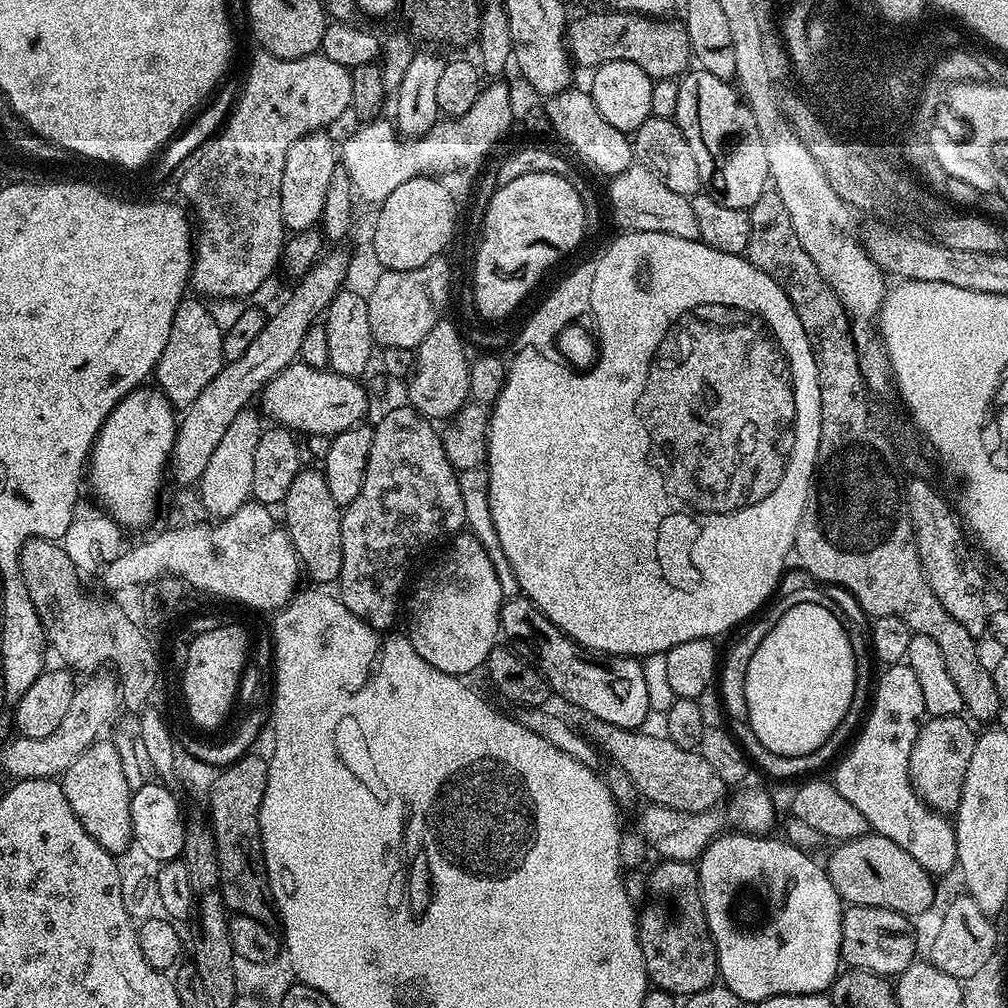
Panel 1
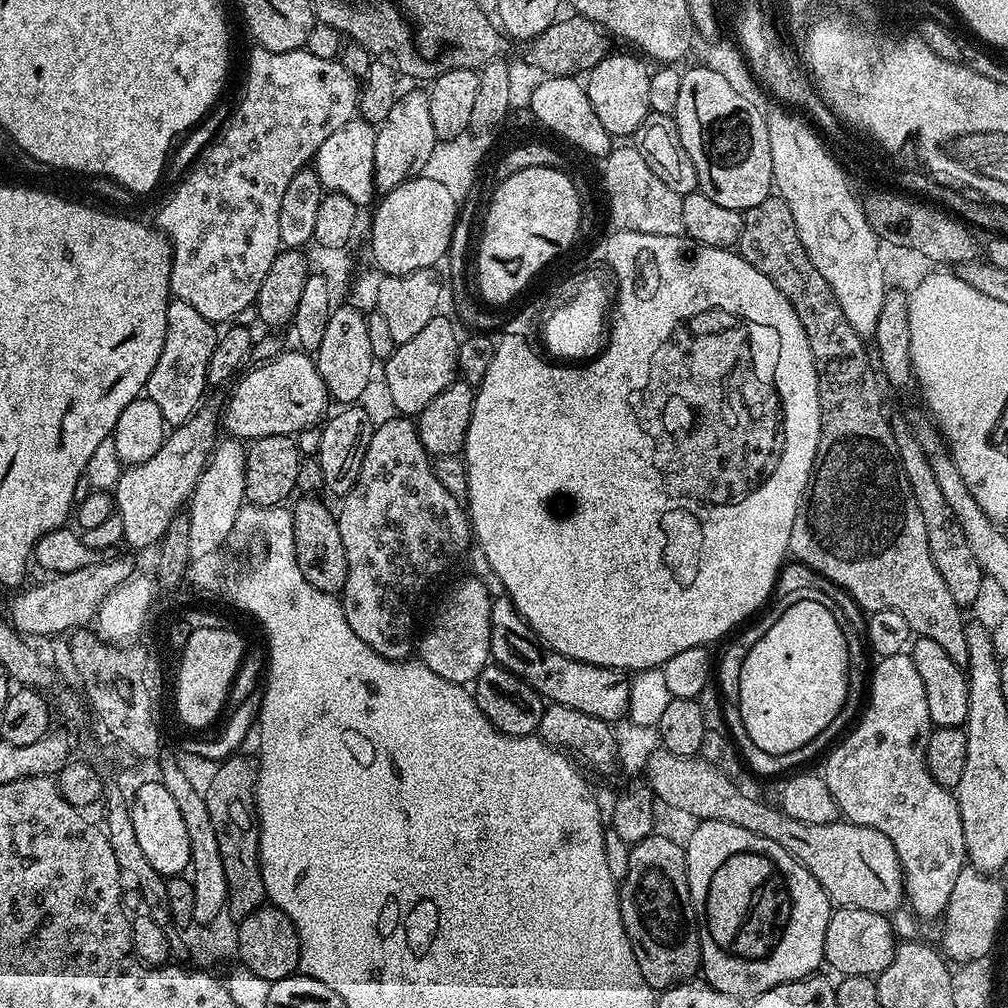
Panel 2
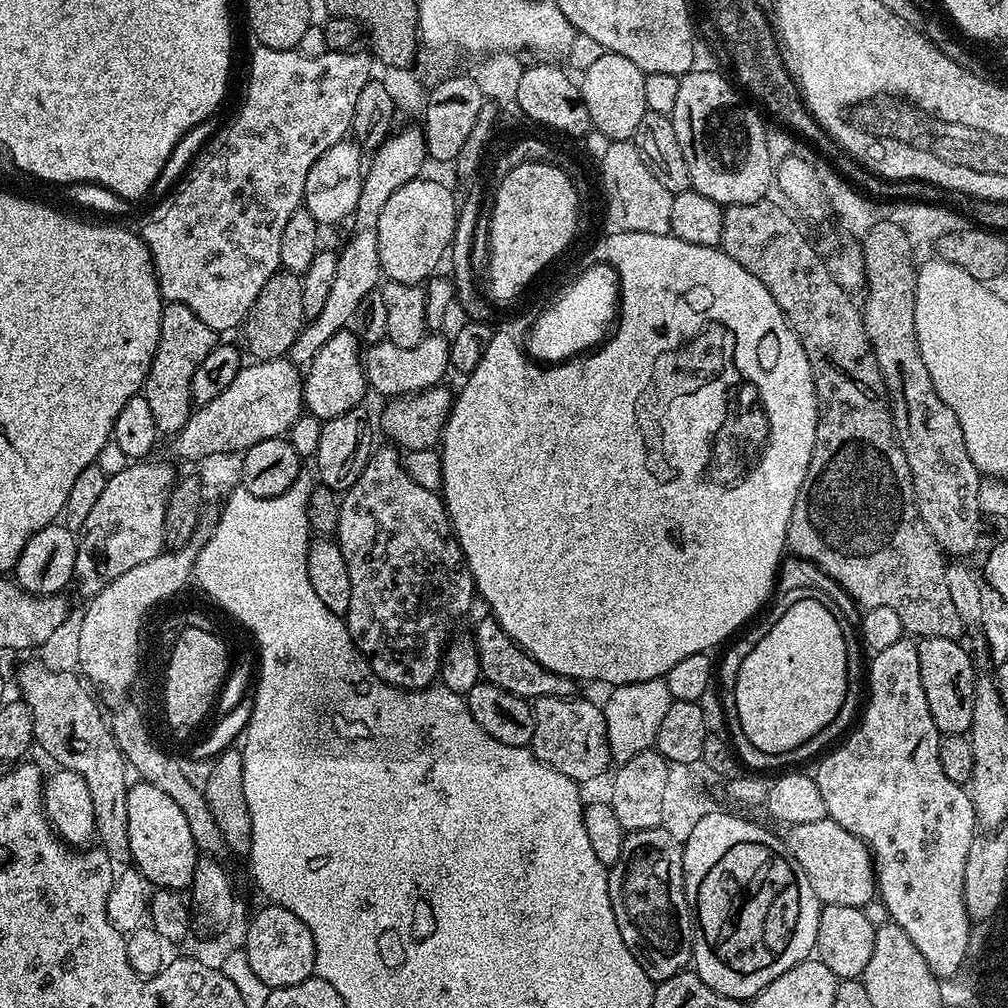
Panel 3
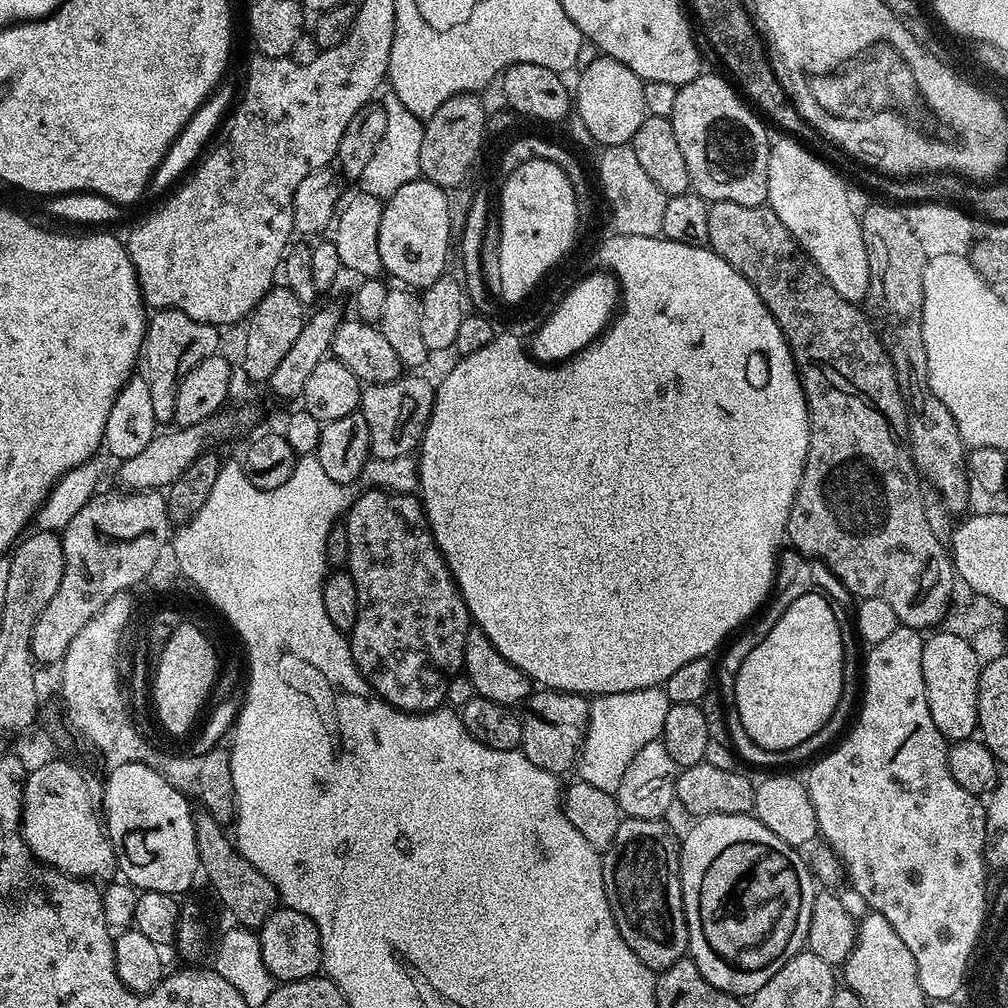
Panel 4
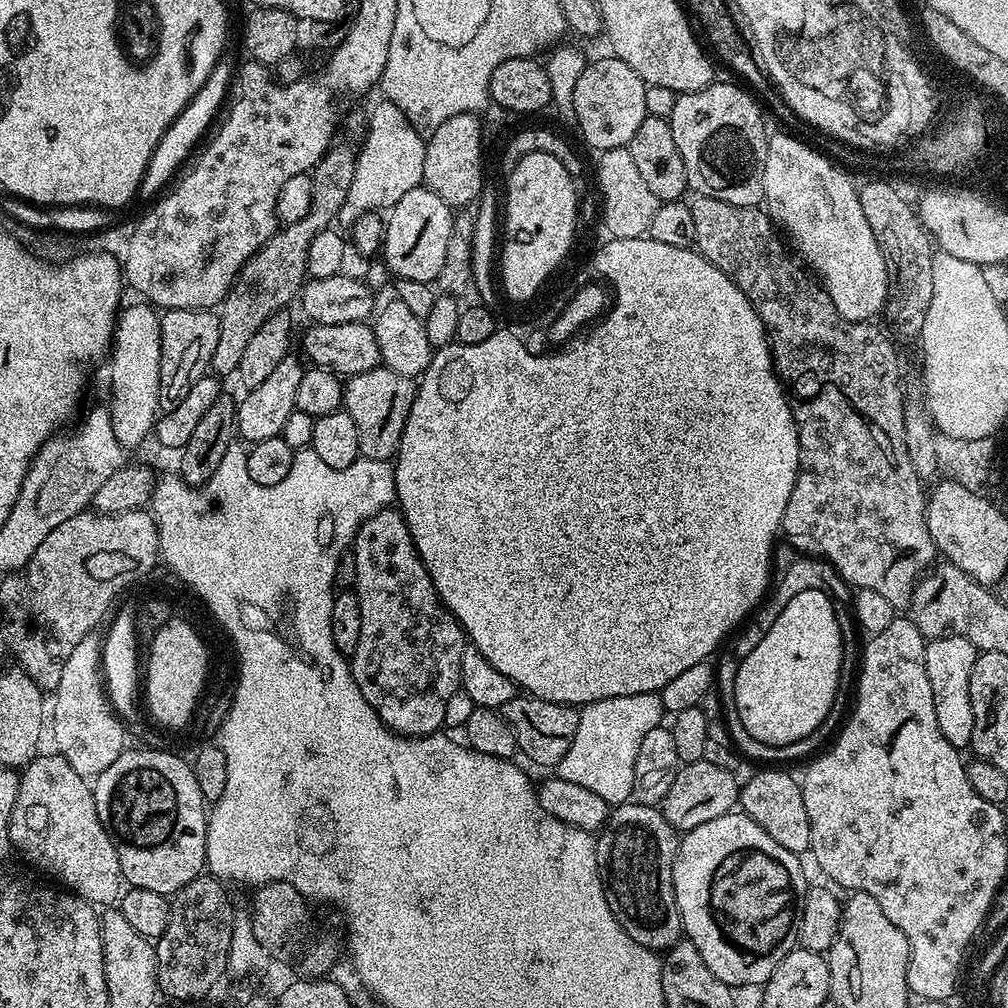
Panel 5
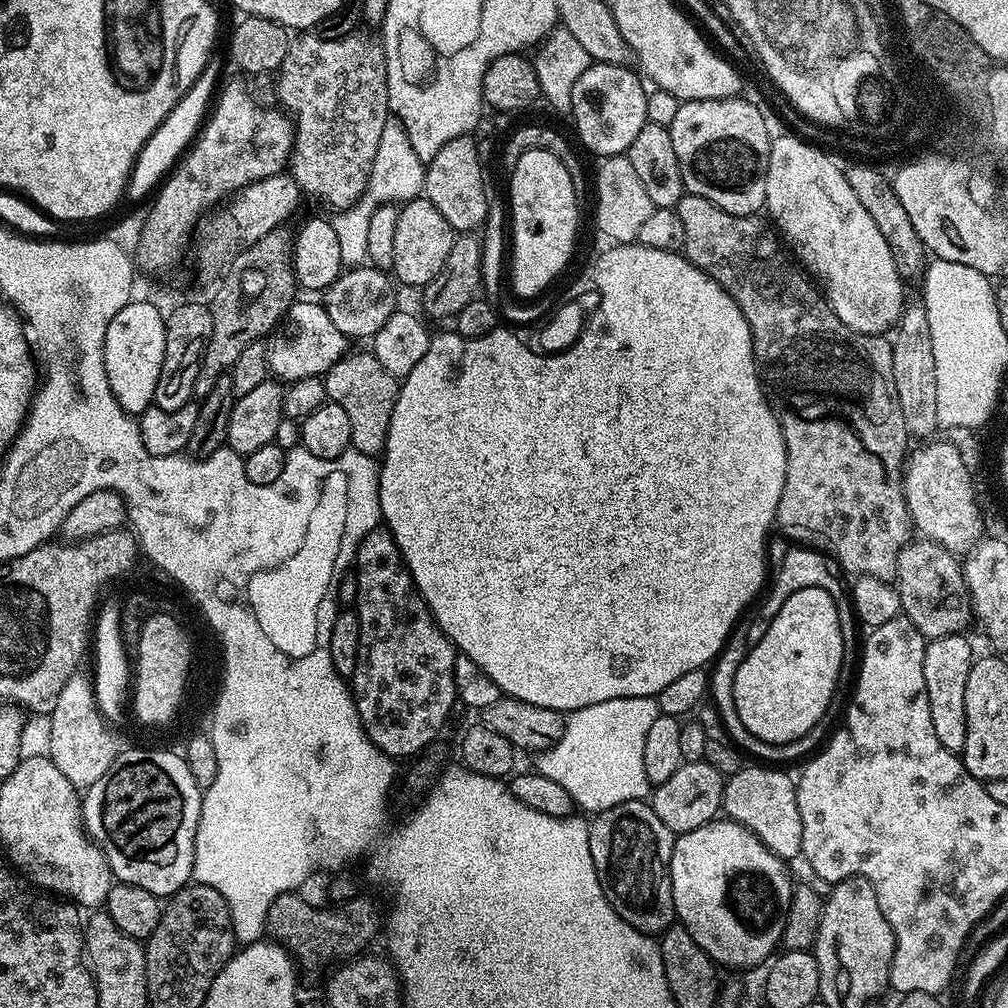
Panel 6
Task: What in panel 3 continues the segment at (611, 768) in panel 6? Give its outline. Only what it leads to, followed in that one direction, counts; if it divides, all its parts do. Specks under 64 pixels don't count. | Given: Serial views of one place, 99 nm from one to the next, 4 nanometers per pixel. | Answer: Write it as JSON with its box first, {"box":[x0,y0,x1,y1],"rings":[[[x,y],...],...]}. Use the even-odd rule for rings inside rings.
{"box":[602,680,672,765],"rings":[[[647,680],[646,682],[630,682],[629,684],[617,684],[611,689],[608,701],[603,701],[602,707],[606,718],[606,734],[610,756],[617,765],[634,758],[639,752],[651,749],[656,742],[658,725],[666,710],[672,705],[672,695],[666,686],[666,682],[659,680]]]}

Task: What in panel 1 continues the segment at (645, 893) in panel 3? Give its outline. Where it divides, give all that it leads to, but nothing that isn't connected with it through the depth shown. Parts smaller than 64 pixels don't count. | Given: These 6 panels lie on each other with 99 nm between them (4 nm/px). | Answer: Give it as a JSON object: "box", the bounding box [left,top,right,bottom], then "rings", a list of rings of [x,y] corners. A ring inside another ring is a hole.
{"box":[638,859,720,998],"rings":[[[661,859],[658,864],[652,873],[647,873],[647,900],[645,908],[638,912],[642,958],[648,979],[657,989],[687,998],[713,987],[720,971],[700,897],[700,873],[691,863],[682,861]]]}

